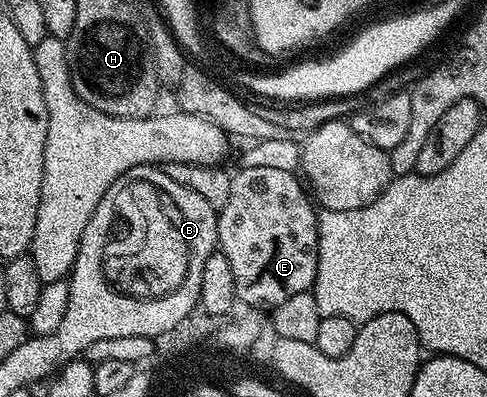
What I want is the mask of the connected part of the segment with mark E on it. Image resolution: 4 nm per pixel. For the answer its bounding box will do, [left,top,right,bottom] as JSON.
[216,164,318,306]

